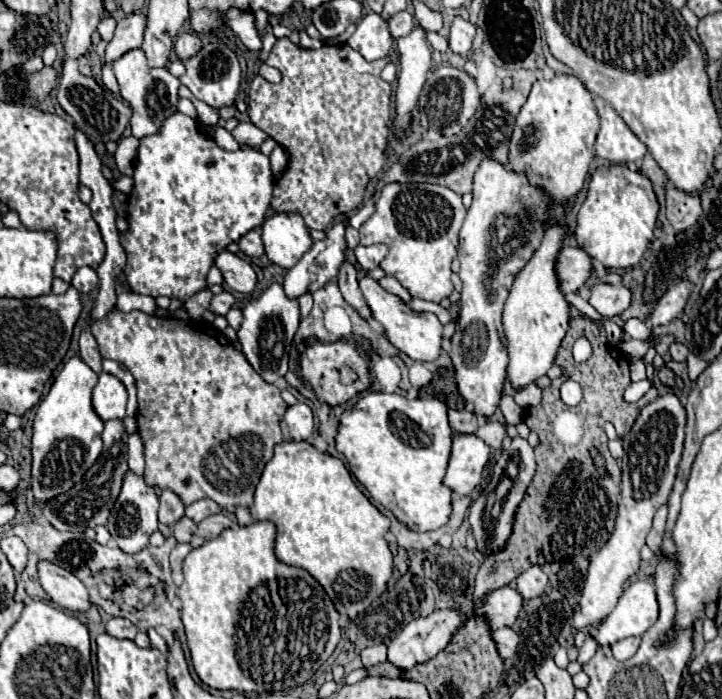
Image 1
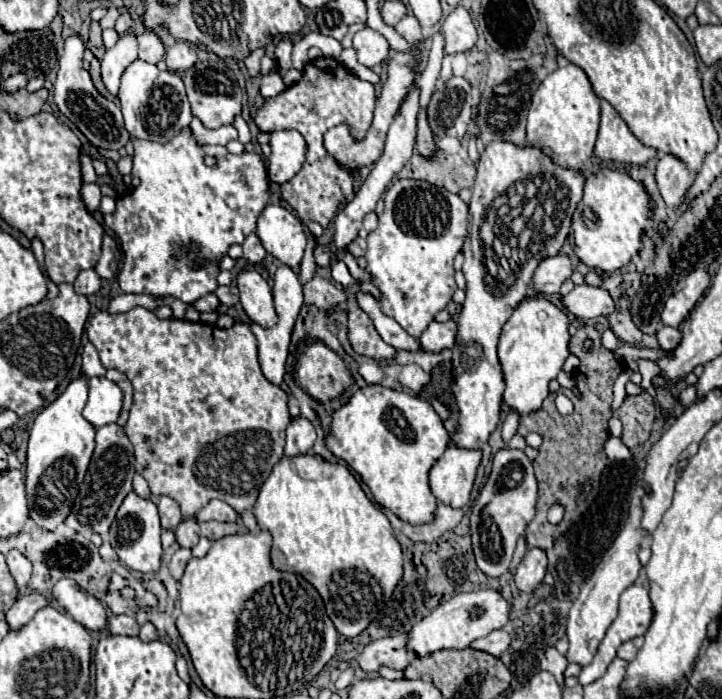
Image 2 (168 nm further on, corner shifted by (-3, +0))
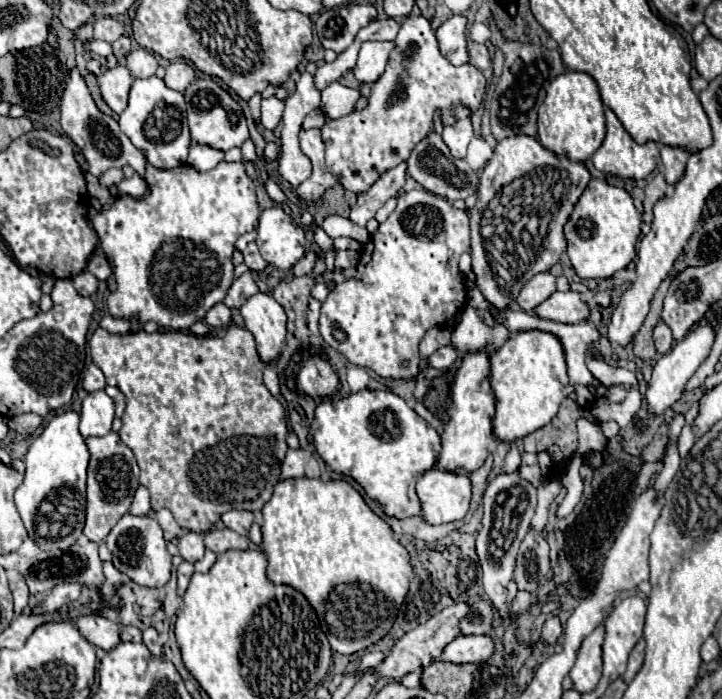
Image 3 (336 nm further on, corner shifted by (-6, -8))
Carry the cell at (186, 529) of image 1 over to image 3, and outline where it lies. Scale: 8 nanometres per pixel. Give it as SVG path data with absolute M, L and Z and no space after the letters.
M184 532L178 540L178 550L186 562L198 562L204 556L204 536L196 532Z

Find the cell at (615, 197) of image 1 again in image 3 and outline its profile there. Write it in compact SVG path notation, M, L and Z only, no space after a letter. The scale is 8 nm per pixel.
M598 178L590 180L588 188L578 198L578 202L564 226L564 236L568 242L566 254L568 254L576 274L580 278L610 278L614 272L624 270L636 256L636 240L640 236L640 224L642 224L640 214L636 212L634 204L632 204L632 196L626 190L610 186Z

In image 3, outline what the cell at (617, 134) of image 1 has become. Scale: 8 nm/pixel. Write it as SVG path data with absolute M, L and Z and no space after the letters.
M606 108L606 138L602 146L592 154L592 164L596 166L596 170L614 174L626 180L642 180L650 172L654 172L654 168L658 166L658 158L660 158L660 150L656 142L646 142L646 144L634 142L632 136L624 130L620 120L616 118L616 114L610 108Z

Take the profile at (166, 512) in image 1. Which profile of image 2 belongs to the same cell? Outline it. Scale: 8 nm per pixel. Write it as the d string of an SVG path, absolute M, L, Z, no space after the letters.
M161 496L157 502L157 508L159 508L159 516L161 516L161 526L165 530L175 530L179 526L179 522L183 520L179 504L169 496Z

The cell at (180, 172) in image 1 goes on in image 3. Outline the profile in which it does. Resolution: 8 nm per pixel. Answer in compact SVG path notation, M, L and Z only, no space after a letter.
M220 162L216 168L208 170L208 172L198 172L194 170L192 166L176 166L176 168L170 168L170 170L156 170L152 168L150 164L146 166L146 184L148 184L148 194L144 198L132 198L132 196L118 196L116 202L108 208L108 210L102 210L98 212L94 218L92 218L92 228L96 230L98 238L100 238L100 248L104 250L104 254L112 260L112 270L114 270L114 278L116 278L116 290L108 296L106 300L106 306L108 306L108 312L112 318L126 318L126 320L138 320L138 322L156 322L160 328L166 328L166 330L188 330L192 324L204 320L206 312L224 300L224 296L228 294L228 288L232 286L234 282L234 266L232 266L232 252L234 252L234 242L254 230L256 226L256 220L260 216L260 206L258 206L258 200L256 200L256 192L254 192L254 182L246 176L246 170L244 170L244 164L242 162L234 162L234 164L228 164L228 162Z

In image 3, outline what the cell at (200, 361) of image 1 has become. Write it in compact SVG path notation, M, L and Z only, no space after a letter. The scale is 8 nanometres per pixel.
M232 324L222 338L220 336L216 336L216 338L214 336L194 336L194 334L186 334L186 332L154 332L154 334L148 334L144 330L114 336L114 334L98 328L90 338L90 354L92 354L92 362L104 372L106 384L120 388L122 394L126 396L126 410L122 414L122 428L120 428L118 434L120 434L122 442L136 456L136 462L140 466L140 484L148 488L154 510L168 508L174 514L176 522L184 530L198 532L198 534L212 530L214 524L220 520L220 516L228 510L250 510L250 512L262 510L262 506L270 500L276 482L280 480L280 464L282 464L282 458L288 450L288 446L286 446L288 428L286 428L284 406L280 404L278 398L274 398L266 390L266 386L262 382L264 364L262 364L262 360L256 352L254 336L246 328Z

